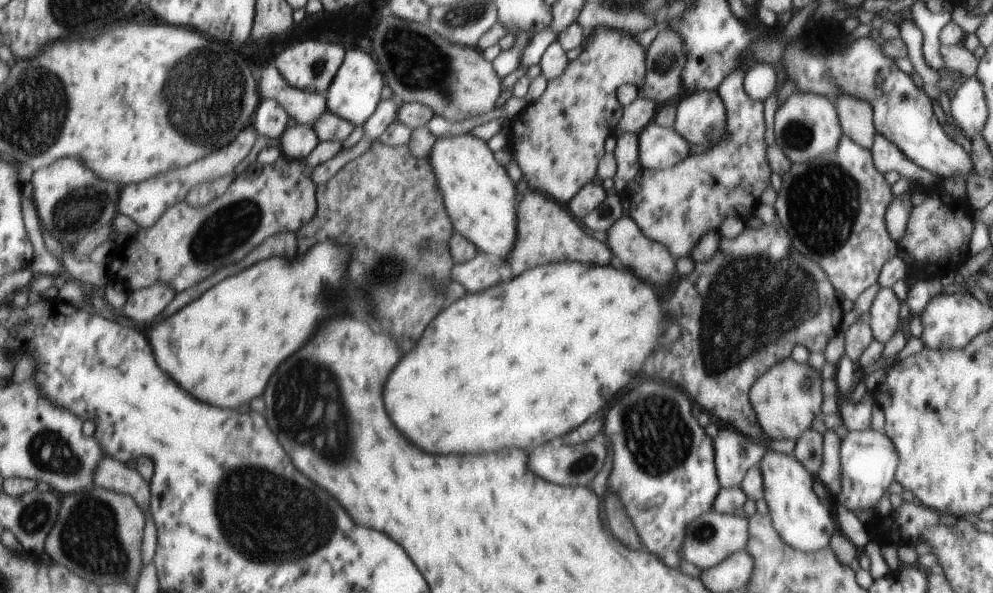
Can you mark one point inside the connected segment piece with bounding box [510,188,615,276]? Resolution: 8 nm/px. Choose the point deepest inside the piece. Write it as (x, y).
(546, 232)

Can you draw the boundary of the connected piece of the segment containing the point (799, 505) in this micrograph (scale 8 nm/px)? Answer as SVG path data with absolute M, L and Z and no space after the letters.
M769 451L758 466L763 479L763 498L770 510L773 526L784 542L794 551L802 553L819 552L829 547L836 526L830 510L814 493L816 479L812 472L794 456L773 451Z

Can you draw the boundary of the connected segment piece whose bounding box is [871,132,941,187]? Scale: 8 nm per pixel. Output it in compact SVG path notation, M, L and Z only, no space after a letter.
M878 132L875 135L875 142L871 151L873 166L881 174L897 172L900 177L907 178L924 186L941 186L940 177L931 174L929 171L917 166L914 162L911 162L906 156L900 153L900 150L892 142L889 142L888 139L881 136Z

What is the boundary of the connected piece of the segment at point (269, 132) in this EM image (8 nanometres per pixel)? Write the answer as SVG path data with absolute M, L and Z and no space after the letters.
M266 99L257 111L254 126L256 126L259 135L280 139L289 130L288 124L290 124L290 122L292 122L291 115L281 103L278 103L275 99Z

